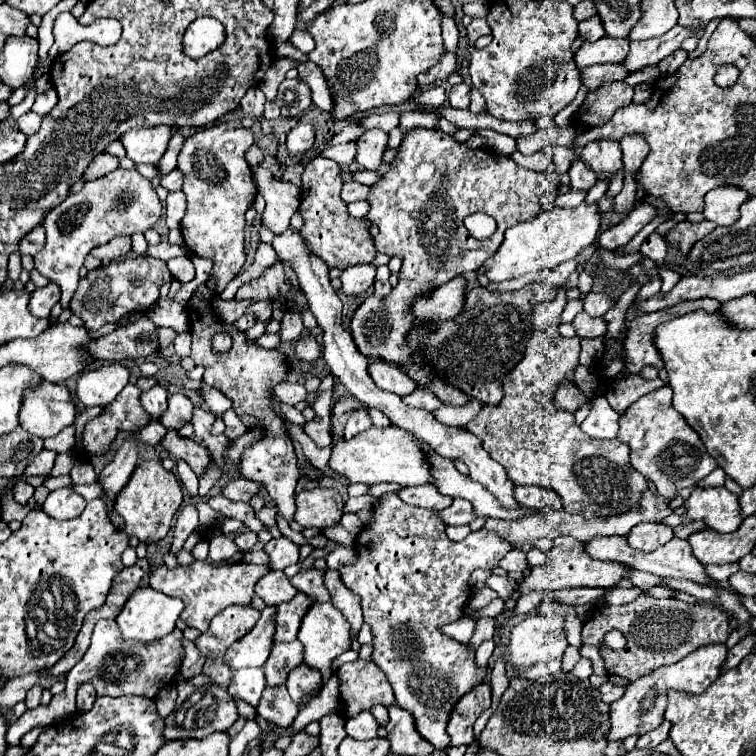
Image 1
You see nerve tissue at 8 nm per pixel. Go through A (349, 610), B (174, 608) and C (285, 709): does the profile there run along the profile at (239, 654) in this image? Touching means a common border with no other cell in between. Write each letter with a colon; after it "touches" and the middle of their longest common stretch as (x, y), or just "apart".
A: apart
B: apart
C: apart

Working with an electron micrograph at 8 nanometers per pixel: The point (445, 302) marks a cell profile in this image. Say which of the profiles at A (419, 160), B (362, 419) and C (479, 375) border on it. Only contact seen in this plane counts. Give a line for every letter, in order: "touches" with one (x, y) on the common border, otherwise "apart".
A: touches (427, 292)
B: apart
C: touches (446, 319)

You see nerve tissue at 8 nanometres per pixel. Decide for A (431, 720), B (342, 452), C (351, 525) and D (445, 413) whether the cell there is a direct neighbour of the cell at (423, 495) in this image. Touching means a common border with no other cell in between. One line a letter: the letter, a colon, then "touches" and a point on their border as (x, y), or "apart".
A: touches (413, 505)
B: touches (418, 485)
C: apart
D: apart

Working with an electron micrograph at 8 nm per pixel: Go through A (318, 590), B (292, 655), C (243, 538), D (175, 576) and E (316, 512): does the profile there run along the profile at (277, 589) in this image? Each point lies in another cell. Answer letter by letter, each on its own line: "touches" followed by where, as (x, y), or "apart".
A: touches (293, 585)
B: apart
C: apart
D: touches (259, 579)
E: apart

